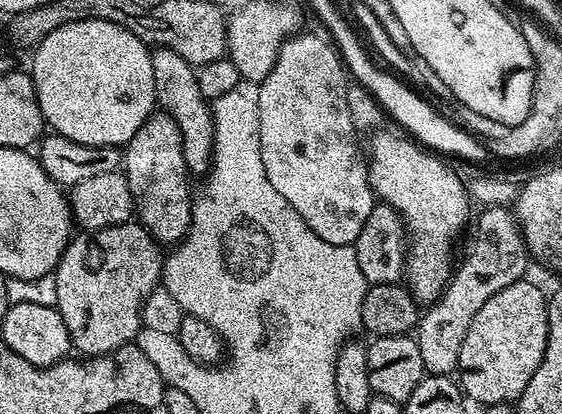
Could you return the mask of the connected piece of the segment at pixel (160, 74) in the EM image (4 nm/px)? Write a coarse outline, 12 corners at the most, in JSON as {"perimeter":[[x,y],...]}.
{"perimeter":[[153,48],[157,106],[178,123],[193,174],[212,167],[214,123],[196,69]]}

